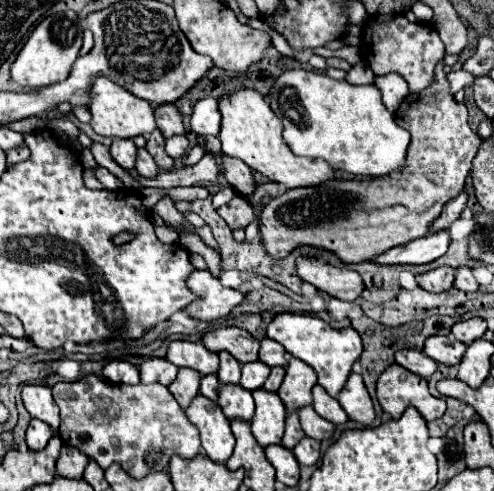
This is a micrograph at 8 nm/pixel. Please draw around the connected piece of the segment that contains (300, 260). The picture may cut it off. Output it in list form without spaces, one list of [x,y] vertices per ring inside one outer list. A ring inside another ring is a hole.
[[[302,254],[296,258],[296,270],[302,280],[346,302],[356,300],[364,288],[364,282],[356,270],[350,270],[346,266],[334,266],[324,258]]]

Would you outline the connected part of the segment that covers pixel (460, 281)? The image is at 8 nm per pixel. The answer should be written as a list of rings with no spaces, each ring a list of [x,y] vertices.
[[[466,266],[456,268],[454,286],[460,288],[460,290],[464,290],[464,292],[476,292],[476,290],[478,290],[478,282],[476,282],[476,278],[472,276],[472,270],[466,268]]]

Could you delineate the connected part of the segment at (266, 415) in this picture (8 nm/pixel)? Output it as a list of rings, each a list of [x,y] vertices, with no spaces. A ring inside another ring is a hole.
[[[256,388],[252,396],[256,402],[256,414],[252,418],[252,434],[264,448],[268,444],[280,444],[286,418],[284,402],[280,400],[278,392],[270,392],[264,388]]]

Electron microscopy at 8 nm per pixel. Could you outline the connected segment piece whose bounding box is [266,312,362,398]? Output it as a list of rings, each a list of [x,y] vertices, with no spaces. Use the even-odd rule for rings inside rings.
[[[290,312],[276,314],[268,324],[266,334],[272,336],[272,340],[280,342],[292,356],[310,364],[318,374],[318,384],[324,386],[326,392],[334,398],[344,388],[352,372],[352,364],[360,358],[360,352],[362,352],[362,340],[354,328],[334,330],[324,320],[310,314],[290,314]]]

